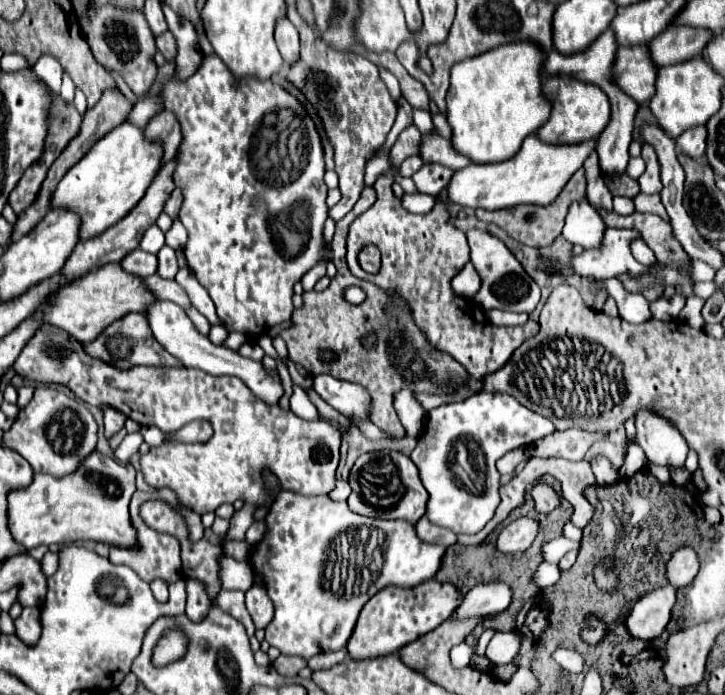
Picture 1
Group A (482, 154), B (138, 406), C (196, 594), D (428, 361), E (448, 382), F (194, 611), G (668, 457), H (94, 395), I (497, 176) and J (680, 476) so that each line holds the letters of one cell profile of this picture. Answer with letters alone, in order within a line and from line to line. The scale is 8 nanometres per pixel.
A
B H
C F
D E
G
I
J

